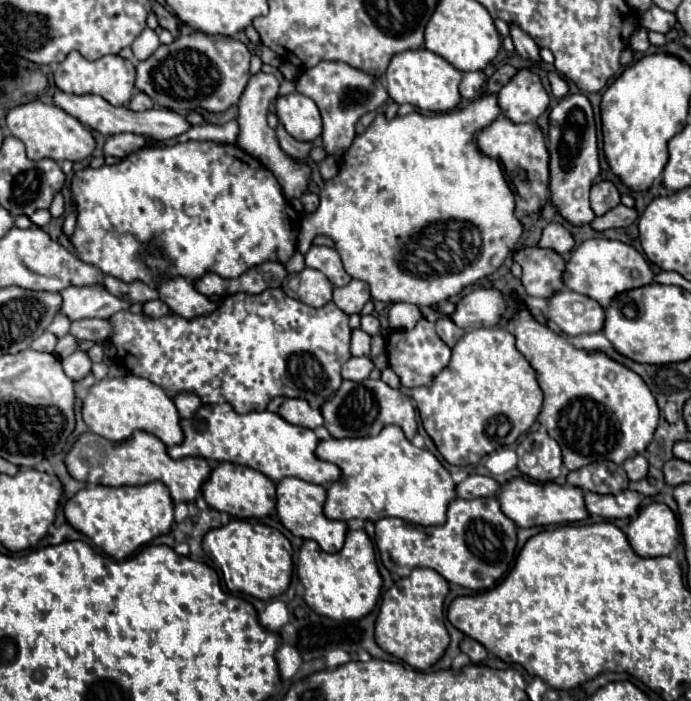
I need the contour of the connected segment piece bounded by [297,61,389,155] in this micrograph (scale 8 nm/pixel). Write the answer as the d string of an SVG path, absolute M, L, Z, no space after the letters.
M323 61L311 69L305 69L297 79L297 91L317 103L323 119L323 147L329 155L343 155L343 151L347 151L347 147L355 139L355 125L359 117L363 117L371 109L381 109L381 105L389 97L381 79L375 79L373 75L337 61Z

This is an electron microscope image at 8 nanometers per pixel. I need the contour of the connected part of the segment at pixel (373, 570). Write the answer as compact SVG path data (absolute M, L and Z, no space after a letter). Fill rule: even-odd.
M349 529L345 545L337 553L325 553L315 541L305 541L297 563L299 581L305 587L305 603L317 613L329 619L363 619L373 611L381 593L381 575L377 569L375 549L369 535L363 529Z

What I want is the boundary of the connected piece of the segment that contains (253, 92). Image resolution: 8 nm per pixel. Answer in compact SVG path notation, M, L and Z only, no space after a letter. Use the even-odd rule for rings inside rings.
M257 73L251 77L249 85L245 87L241 101L239 101L239 137L237 137L237 145L241 149L245 149L247 153L255 155L273 175L275 179L279 179L279 185L285 193L286 199L300 198L309 181L311 181L311 167L305 163L297 163L293 157L289 157L281 147L279 141L275 139L275 131L267 125L267 109L271 105L271 101L277 97L279 93L279 85L281 81L275 75L267 75L267 73Z

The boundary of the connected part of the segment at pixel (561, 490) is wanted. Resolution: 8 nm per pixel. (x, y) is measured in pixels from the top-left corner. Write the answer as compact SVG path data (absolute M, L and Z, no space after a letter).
M513 477L497 491L499 505L503 513L515 521L519 527L539 527L539 525L557 525L557 523L575 523L589 517L583 493L577 487L561 487L557 483L533 483L523 477Z

